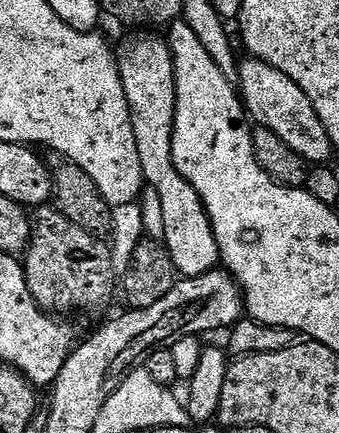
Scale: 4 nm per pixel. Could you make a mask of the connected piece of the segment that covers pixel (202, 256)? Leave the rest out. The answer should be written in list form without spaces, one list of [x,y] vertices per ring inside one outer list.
[[[133,30],[116,45],[116,62],[129,104],[138,160],[144,183],[157,191],[164,217],[164,246],[176,271],[186,278],[203,275],[219,262],[219,249],[203,201],[172,162],[172,134],[176,118],[176,76],[172,52],[162,35],[151,30]]]

